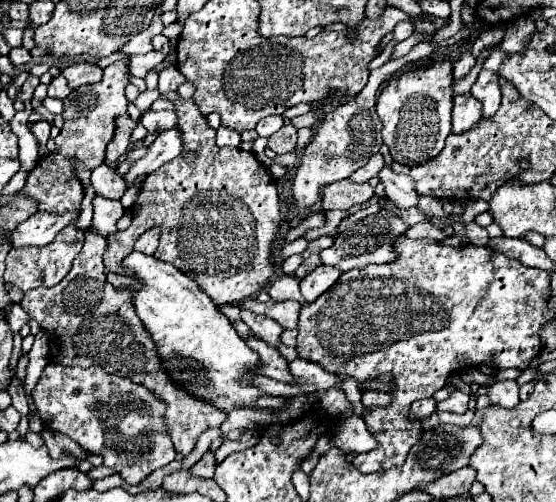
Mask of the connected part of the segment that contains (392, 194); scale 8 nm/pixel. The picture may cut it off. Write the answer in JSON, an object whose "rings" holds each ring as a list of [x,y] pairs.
{"rings":[[[385,165],[379,171],[379,181],[385,185],[385,195],[401,209],[413,207],[417,205],[417,193],[415,193],[415,185],[411,181],[411,177],[407,175],[397,175],[391,171],[389,165]]]}

